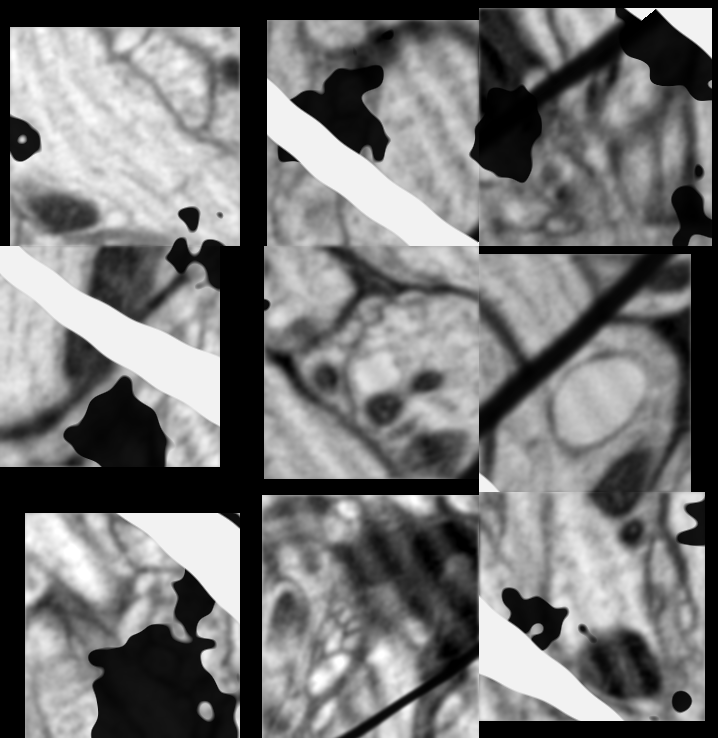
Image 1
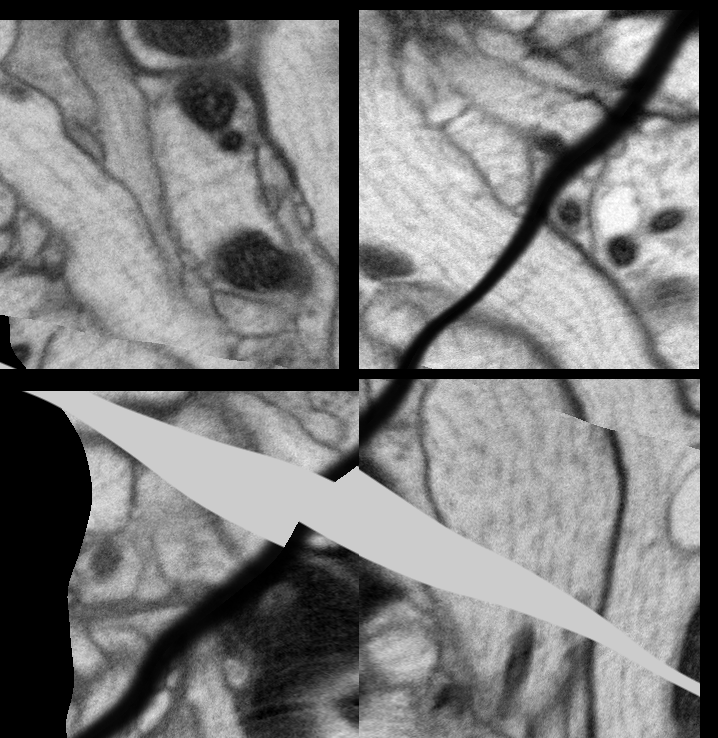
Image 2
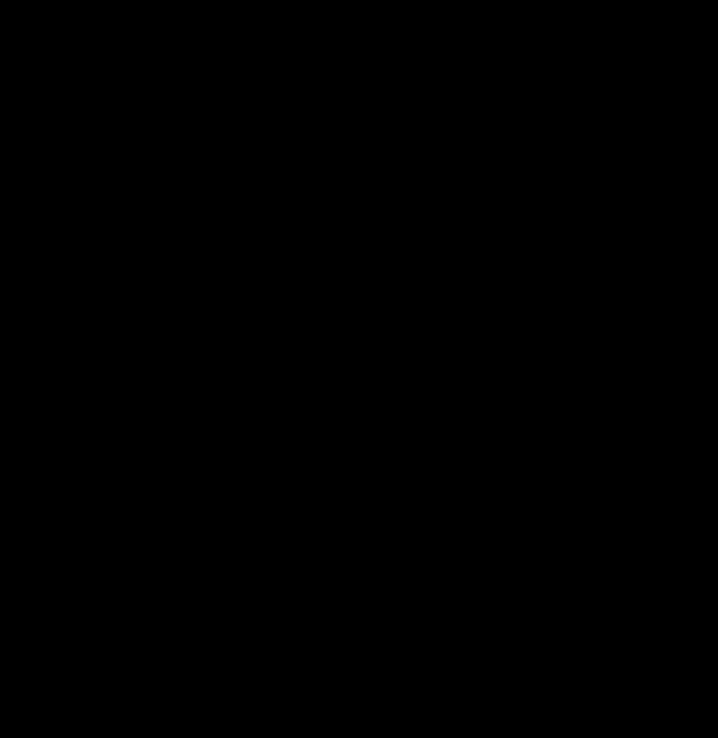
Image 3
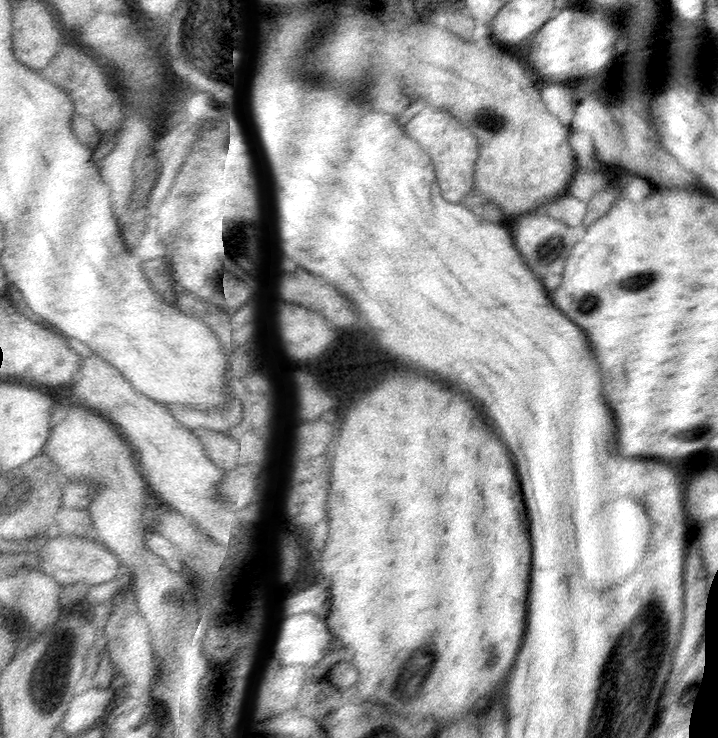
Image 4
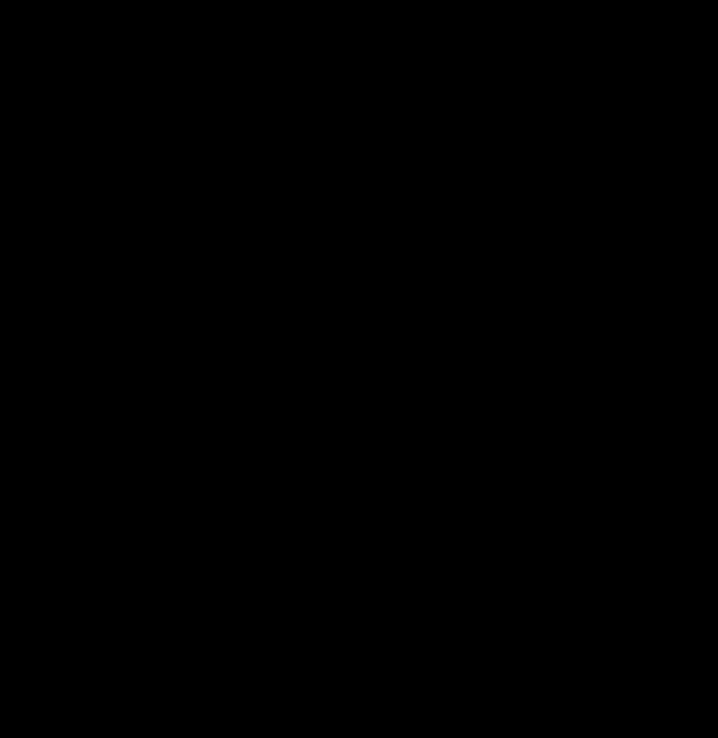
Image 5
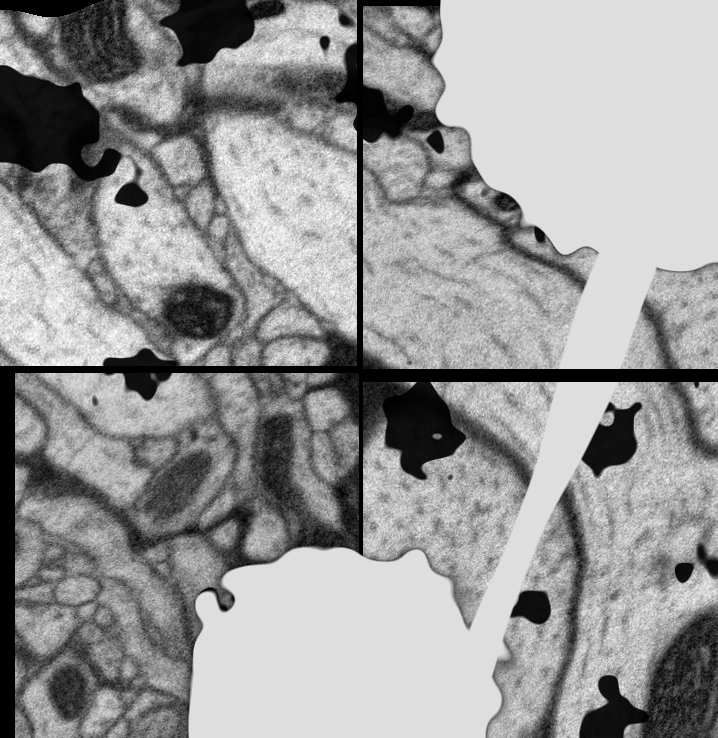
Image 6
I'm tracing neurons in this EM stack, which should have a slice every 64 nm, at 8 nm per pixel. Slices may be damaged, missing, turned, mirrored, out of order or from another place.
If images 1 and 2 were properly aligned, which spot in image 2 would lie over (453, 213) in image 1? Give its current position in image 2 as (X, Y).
(504, 470)

